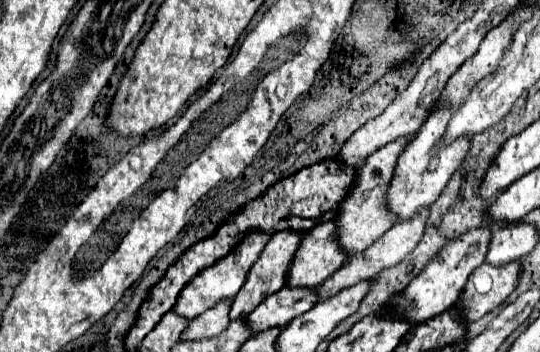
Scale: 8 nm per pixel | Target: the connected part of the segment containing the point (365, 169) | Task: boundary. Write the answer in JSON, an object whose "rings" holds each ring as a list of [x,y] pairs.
{"rings":[[[403,135],[403,137],[383,145],[371,157],[367,157],[367,161],[359,167],[357,185],[351,189],[351,193],[347,195],[347,199],[343,201],[343,205],[339,209],[339,215],[335,217],[339,243],[343,245],[343,249],[347,251],[349,257],[353,253],[367,249],[367,245],[371,245],[371,241],[379,239],[387,229],[391,229],[397,223],[397,215],[387,209],[387,189],[389,189],[389,181],[393,177],[393,169],[397,165],[399,153],[403,153],[403,149],[409,145],[411,139],[413,139],[413,135]]]}

